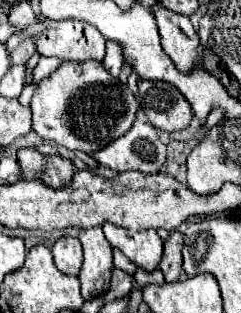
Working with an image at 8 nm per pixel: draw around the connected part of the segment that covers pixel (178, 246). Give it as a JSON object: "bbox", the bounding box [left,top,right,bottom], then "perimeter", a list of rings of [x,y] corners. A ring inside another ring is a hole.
{"bbox":[160,231,184,281],"perimeter":[[[172,231],[170,237],[164,241],[160,269],[166,281],[178,281],[182,275],[182,239],[184,235],[180,231]]]}

